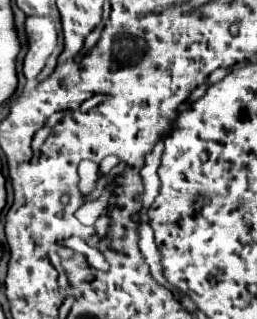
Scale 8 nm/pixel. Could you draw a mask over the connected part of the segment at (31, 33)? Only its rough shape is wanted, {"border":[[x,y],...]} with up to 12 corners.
{"border":[[48,16],[26,18],[26,80],[40,74],[58,36]]}

